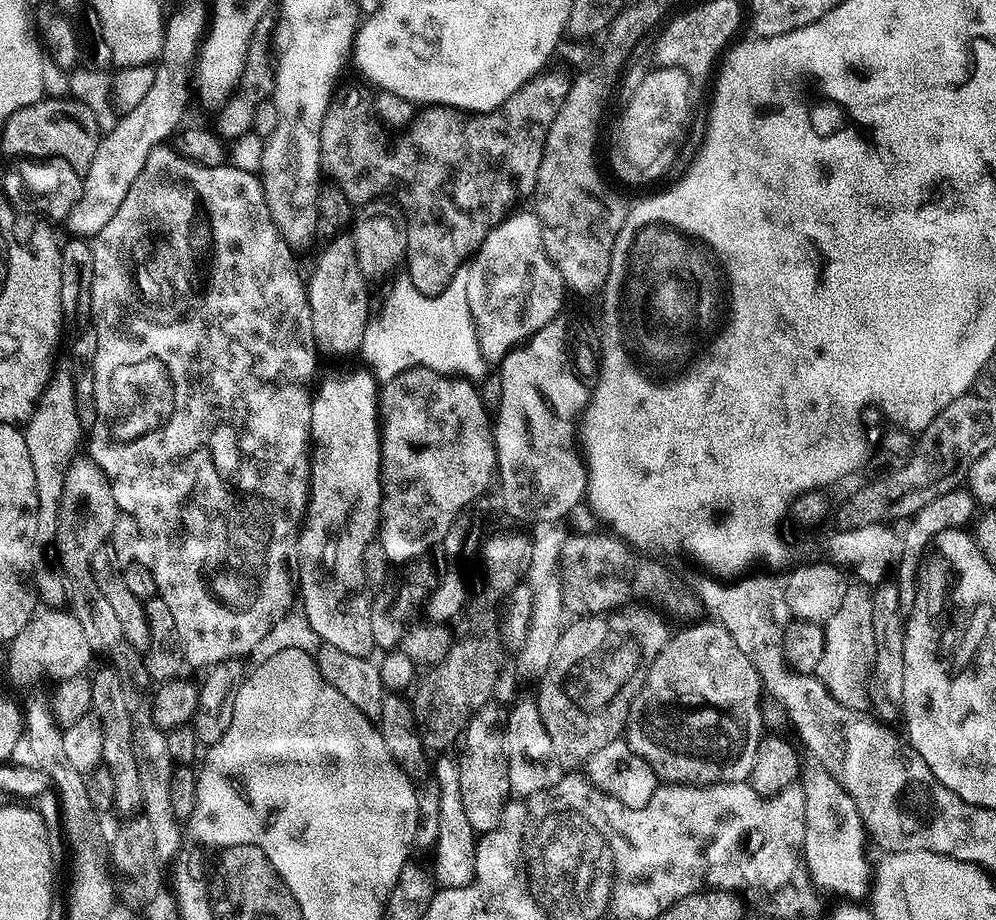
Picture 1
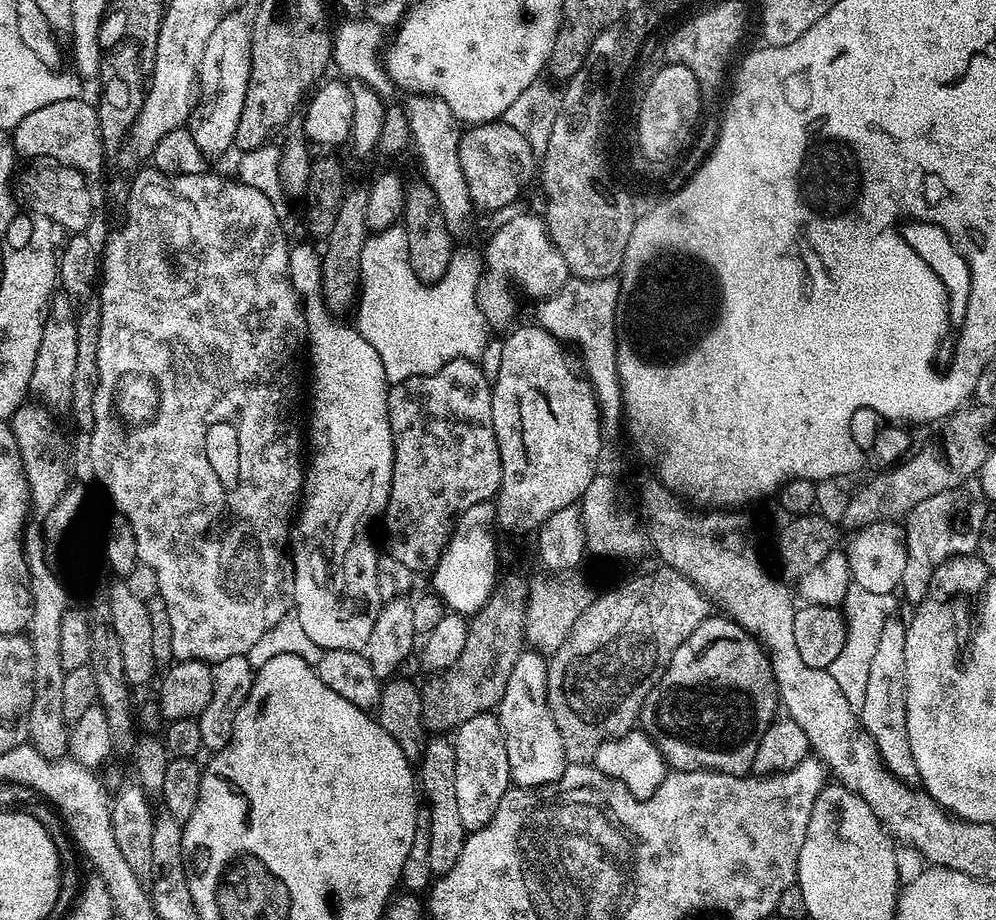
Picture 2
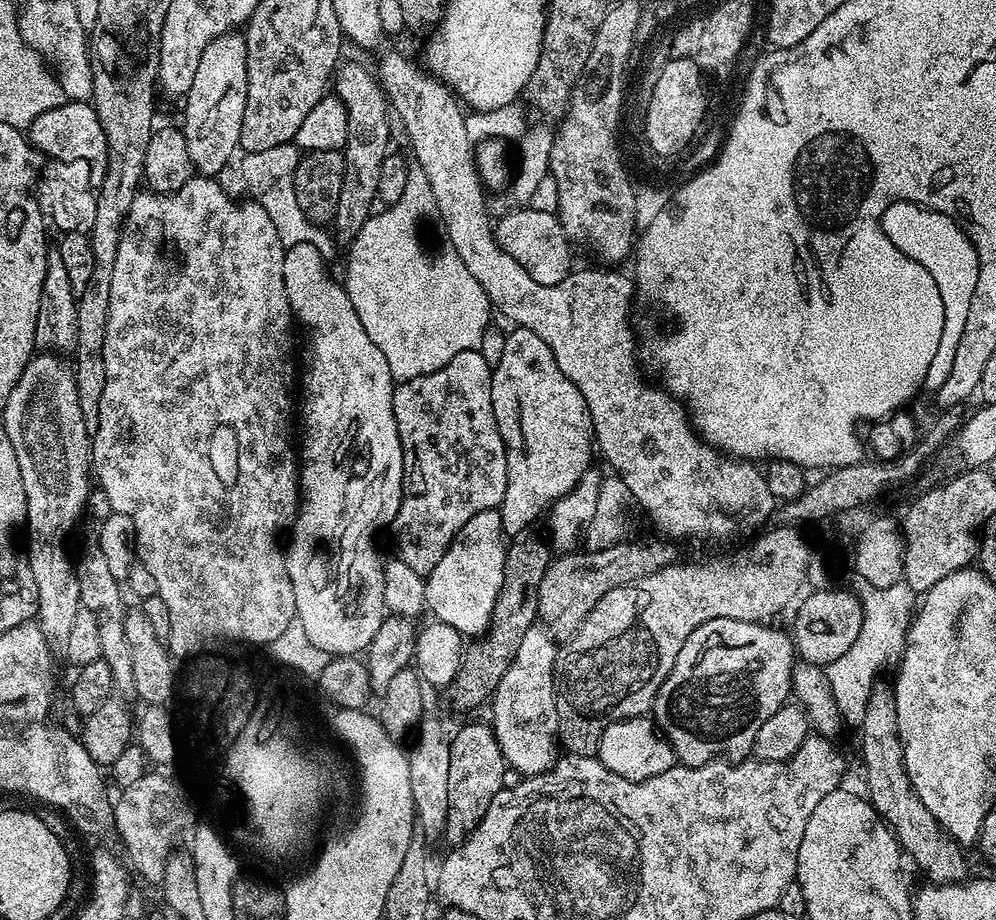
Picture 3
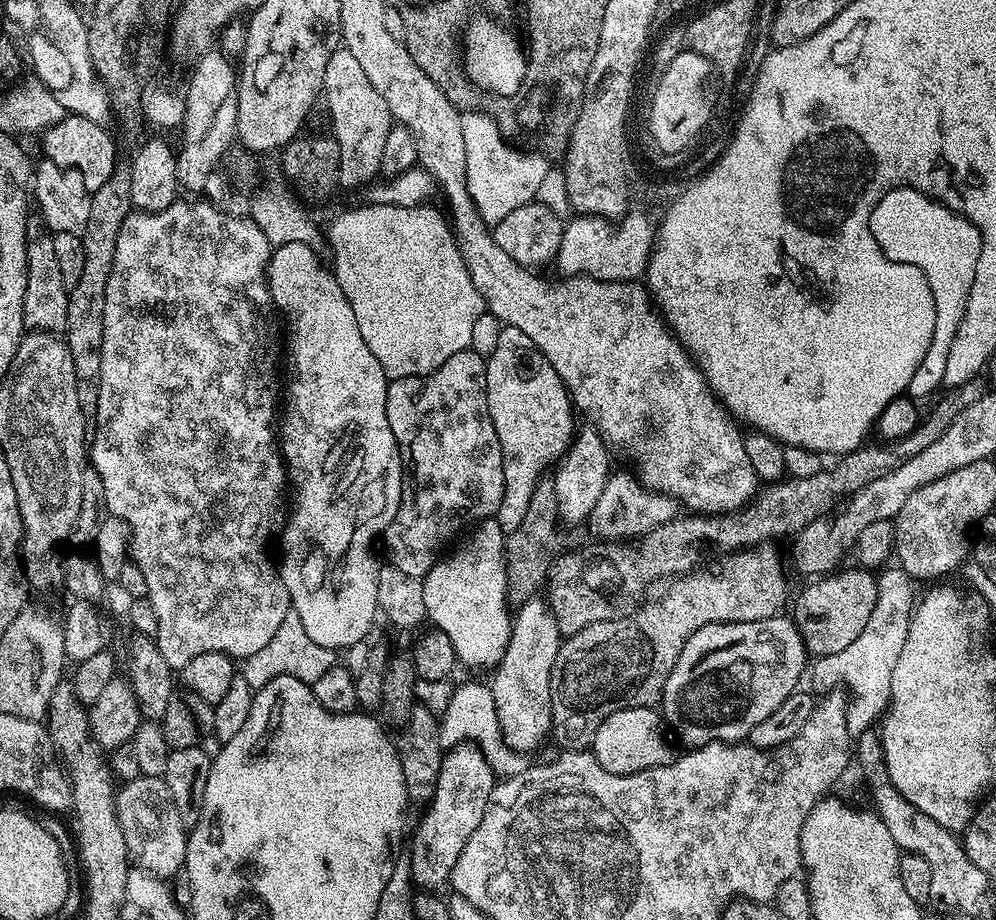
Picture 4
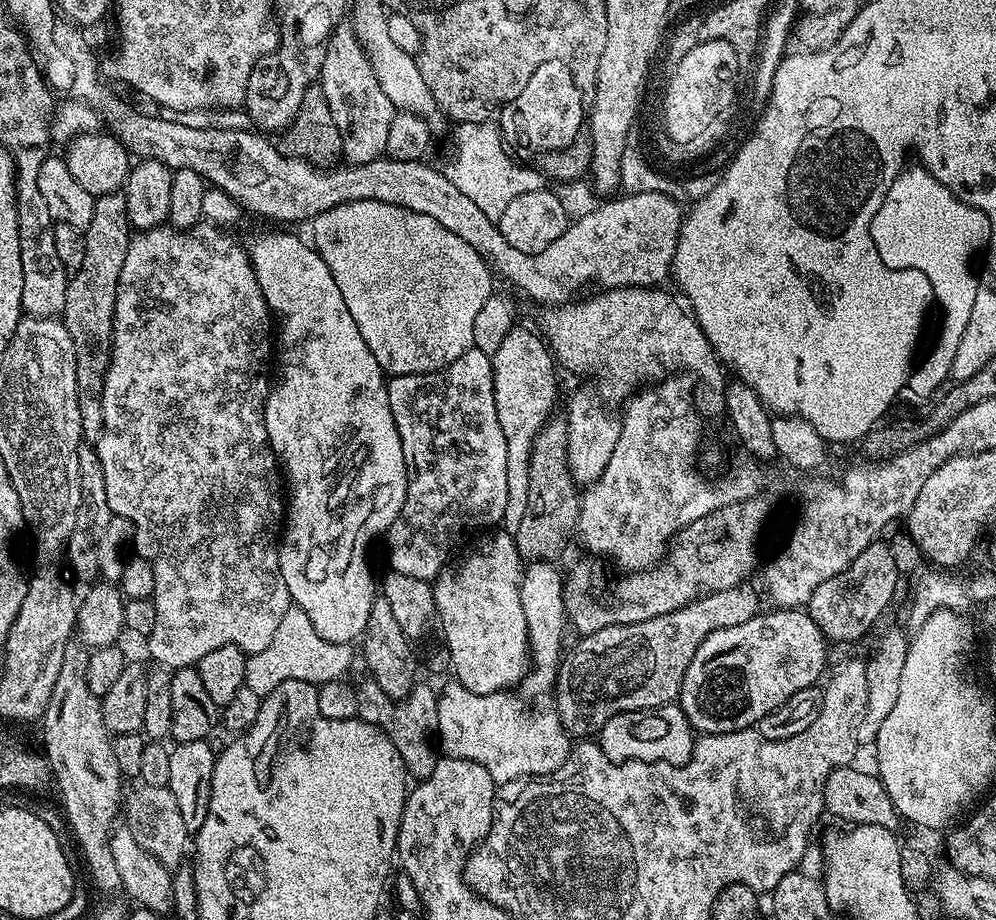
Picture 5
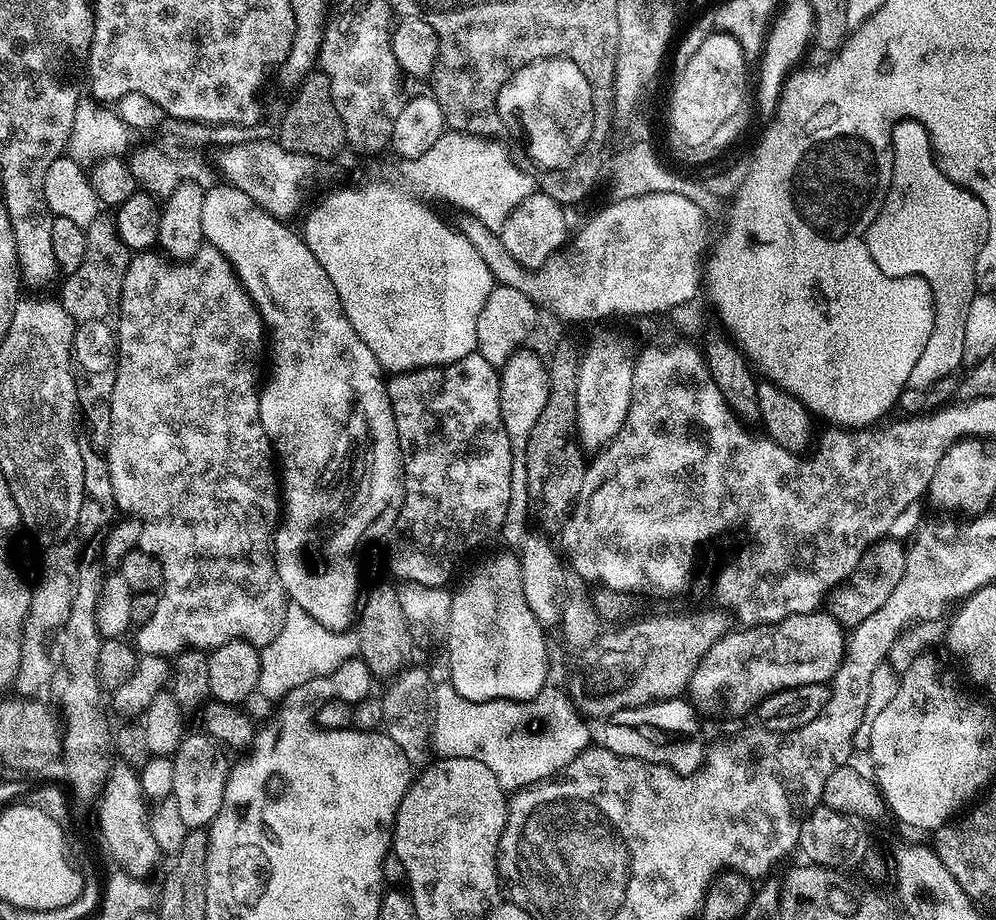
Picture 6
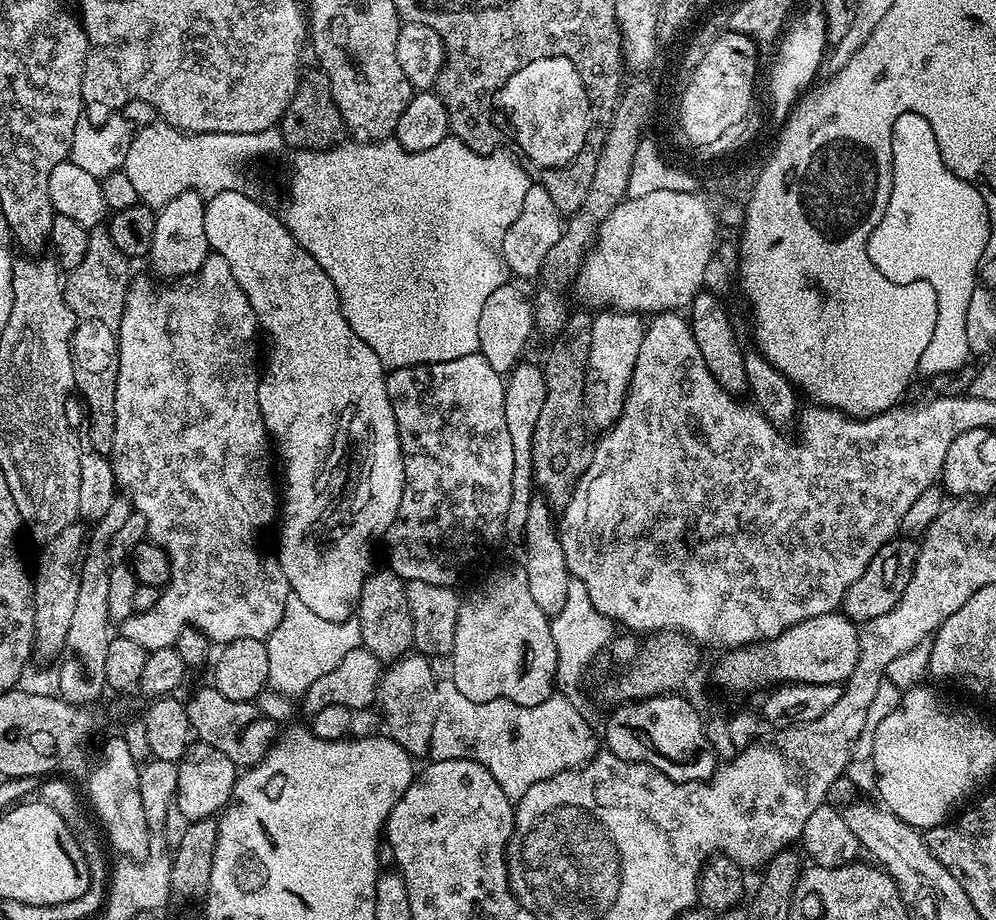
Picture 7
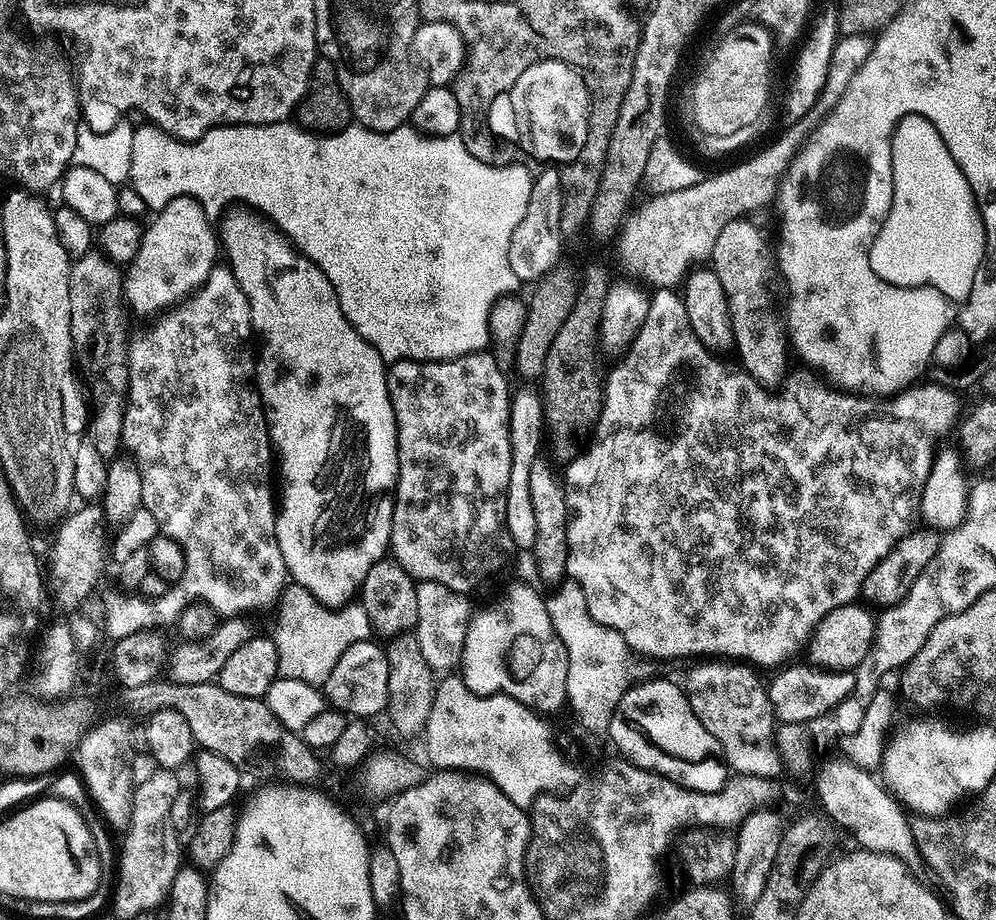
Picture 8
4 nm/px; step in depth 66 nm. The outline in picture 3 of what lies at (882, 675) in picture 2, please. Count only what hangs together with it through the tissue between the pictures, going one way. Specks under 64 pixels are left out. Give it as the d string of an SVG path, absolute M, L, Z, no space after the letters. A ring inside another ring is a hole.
M884 680L877 681L877 683L872 687L870 698L867 699L866 713L864 715L863 721L860 725L858 725L858 732L860 732L860 750L862 752L862 760L864 762L864 774L866 776L866 786L869 789L866 791L866 796L869 801L869 804L873 809L883 819L885 823L888 824L889 828L893 830L895 833L897 840L900 843L901 849L908 855L912 855L912 860L917 864L918 867L921 868L922 871L925 872L929 877L927 878L931 883L934 884L955 884L957 882L963 881L965 877L969 875L968 872L968 864L964 861L964 856L962 853L961 845L957 844L955 840L952 839L951 836L947 835L943 828L941 828L940 823L934 818L934 814L930 814L930 810L926 810L926 806L922 806L922 802L918 797L916 797L916 791L912 788L912 783L909 780L909 776L905 772L904 766L904 753L901 750L901 742L900 738L897 734L897 702L896 702L896 693L895 689L888 683L884 683Z

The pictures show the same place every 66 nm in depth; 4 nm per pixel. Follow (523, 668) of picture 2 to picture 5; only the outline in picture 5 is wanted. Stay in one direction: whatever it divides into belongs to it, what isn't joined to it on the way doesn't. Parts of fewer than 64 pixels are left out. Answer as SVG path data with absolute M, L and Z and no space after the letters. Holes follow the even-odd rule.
M537 560L523 569L520 578L520 601L522 614L526 614L530 667L520 681L518 688L525 697L551 693L560 673L560 661L565 651L564 628L569 627L568 615L564 613L564 576L556 569L555 563Z

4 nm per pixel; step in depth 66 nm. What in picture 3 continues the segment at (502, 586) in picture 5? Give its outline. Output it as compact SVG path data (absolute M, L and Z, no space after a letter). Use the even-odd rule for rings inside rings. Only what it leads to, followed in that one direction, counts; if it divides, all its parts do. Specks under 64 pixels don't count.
M495 508L482 510L458 530L446 554L424 581L424 603L437 621L452 626L464 638L479 638L488 631L495 598L502 586L506 533Z

